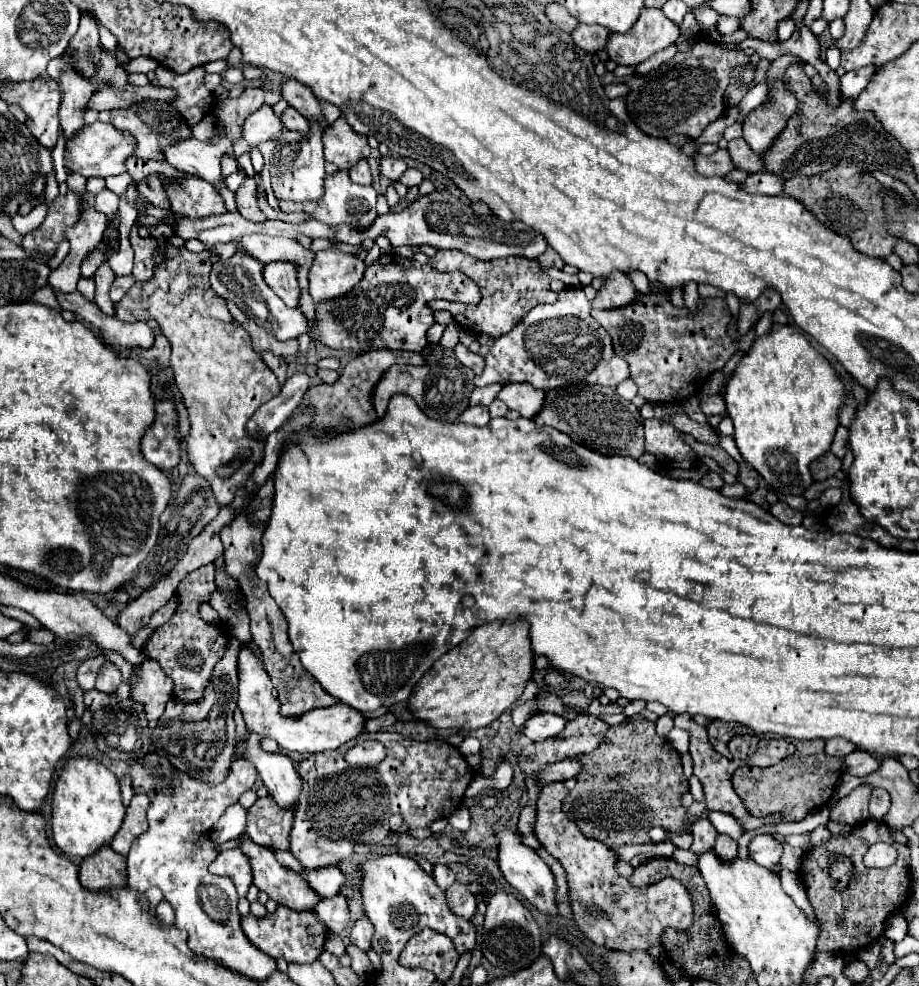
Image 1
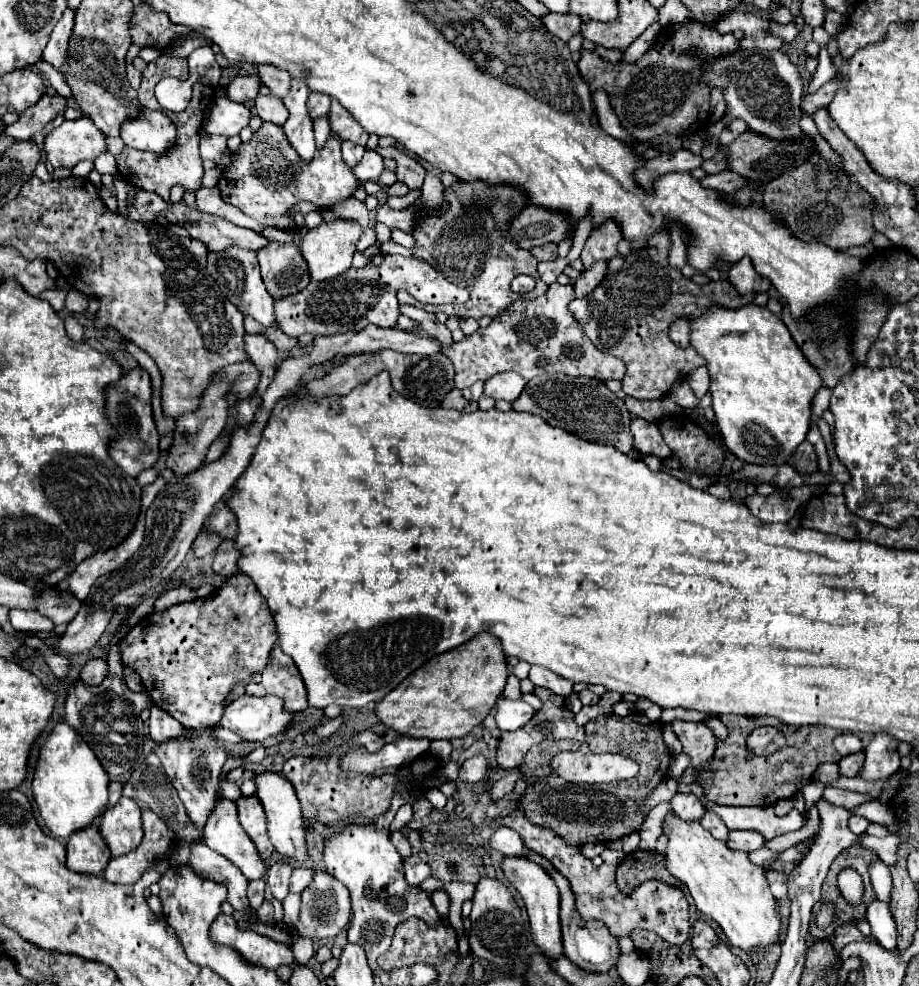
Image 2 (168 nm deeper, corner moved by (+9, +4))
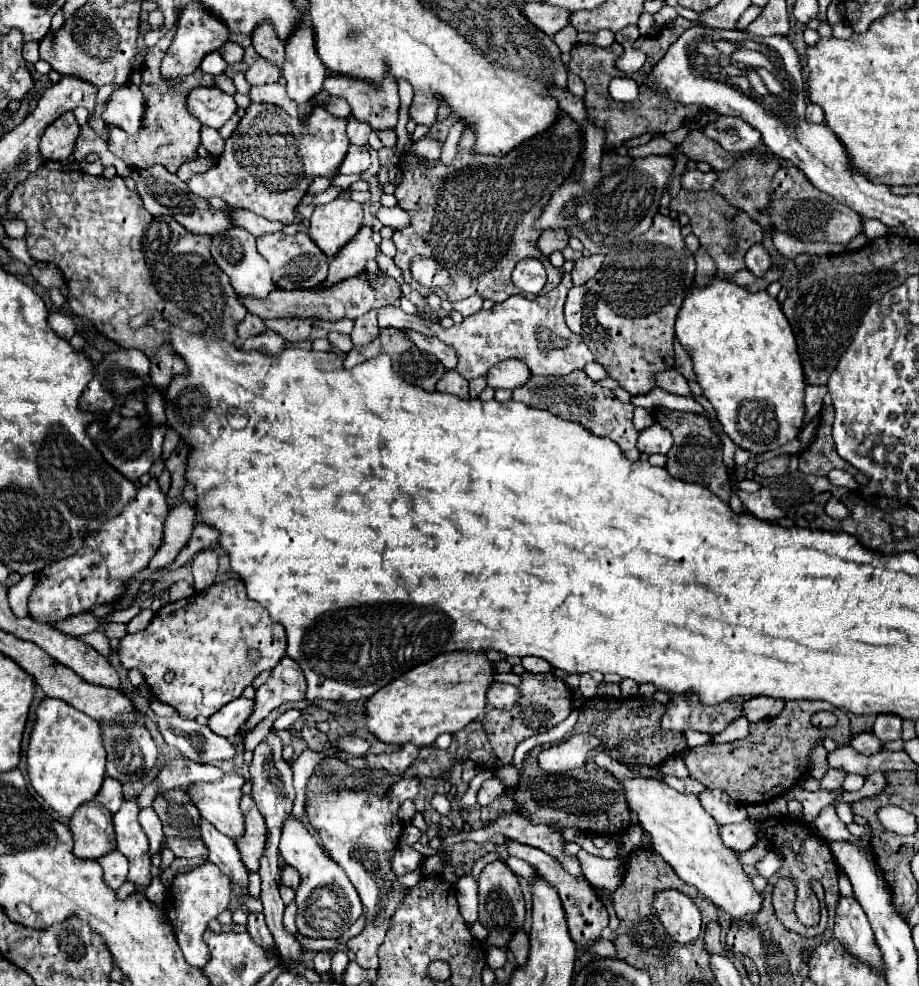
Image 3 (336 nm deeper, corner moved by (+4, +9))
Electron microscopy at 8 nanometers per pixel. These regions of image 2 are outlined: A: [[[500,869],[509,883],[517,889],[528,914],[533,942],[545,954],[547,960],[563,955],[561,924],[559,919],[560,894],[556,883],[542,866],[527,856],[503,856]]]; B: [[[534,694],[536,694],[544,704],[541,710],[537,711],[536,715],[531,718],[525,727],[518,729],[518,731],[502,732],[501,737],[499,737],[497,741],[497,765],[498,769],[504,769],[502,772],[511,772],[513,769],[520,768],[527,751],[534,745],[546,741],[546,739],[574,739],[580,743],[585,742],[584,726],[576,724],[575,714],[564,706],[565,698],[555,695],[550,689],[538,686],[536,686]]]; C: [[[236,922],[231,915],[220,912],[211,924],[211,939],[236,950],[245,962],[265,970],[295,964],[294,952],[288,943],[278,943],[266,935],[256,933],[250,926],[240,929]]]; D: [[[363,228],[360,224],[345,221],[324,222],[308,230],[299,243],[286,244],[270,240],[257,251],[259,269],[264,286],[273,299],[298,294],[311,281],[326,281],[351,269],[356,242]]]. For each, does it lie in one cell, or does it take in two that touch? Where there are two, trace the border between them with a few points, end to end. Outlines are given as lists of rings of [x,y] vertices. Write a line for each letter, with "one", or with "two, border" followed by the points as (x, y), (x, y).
A: one
B: one
C: one
D: two, border (299, 243), (299, 250), (311, 280)

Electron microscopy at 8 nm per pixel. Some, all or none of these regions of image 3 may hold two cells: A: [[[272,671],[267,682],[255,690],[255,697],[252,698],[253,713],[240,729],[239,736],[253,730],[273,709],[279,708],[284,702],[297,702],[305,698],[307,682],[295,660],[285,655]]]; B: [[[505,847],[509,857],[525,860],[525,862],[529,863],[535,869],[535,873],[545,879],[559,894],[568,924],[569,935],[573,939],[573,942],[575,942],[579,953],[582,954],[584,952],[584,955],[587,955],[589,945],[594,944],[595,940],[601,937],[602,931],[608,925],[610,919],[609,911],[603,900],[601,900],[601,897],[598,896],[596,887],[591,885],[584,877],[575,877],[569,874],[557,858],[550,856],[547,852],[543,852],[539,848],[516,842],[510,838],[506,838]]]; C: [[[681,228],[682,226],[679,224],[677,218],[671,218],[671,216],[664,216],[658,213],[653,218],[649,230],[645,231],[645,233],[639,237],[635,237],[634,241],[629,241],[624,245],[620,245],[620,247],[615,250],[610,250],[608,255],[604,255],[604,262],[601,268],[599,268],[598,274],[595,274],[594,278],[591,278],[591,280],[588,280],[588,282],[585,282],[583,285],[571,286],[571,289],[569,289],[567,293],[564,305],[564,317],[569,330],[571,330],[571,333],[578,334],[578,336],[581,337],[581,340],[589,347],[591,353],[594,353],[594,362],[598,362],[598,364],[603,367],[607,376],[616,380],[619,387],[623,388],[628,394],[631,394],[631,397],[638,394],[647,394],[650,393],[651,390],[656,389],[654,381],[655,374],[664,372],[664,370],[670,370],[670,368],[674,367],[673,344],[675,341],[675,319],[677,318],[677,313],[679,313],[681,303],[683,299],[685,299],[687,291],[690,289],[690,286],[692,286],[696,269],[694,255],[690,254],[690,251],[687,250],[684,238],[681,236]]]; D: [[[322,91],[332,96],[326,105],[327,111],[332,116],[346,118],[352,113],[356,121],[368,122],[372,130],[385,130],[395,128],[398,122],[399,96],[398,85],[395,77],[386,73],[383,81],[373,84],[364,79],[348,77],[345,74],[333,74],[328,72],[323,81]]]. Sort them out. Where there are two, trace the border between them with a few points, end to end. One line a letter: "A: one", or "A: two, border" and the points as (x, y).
A: one
B: one
C: one
D: two, border (332, 97), (342, 97), (351, 112)

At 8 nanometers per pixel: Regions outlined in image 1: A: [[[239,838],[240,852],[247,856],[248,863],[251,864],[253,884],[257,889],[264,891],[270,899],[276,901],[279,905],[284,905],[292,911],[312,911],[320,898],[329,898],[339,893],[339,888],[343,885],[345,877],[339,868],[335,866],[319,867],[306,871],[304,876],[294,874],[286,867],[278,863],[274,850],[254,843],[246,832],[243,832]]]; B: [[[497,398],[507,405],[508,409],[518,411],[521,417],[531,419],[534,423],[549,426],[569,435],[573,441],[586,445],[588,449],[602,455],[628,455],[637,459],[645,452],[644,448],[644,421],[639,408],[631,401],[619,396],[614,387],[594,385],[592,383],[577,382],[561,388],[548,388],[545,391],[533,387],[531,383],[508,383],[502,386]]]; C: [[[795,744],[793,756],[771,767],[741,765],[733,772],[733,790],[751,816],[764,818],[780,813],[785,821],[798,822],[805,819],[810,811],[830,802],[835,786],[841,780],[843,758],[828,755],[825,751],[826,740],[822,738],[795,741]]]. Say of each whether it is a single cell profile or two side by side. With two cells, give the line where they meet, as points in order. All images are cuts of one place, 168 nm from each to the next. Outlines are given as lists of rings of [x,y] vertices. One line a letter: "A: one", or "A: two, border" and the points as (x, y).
A: two, border (304, 876), (303, 881), (319, 898)
B: two, border (545, 391), (542, 405), (532, 417), (532, 420)
C: one

